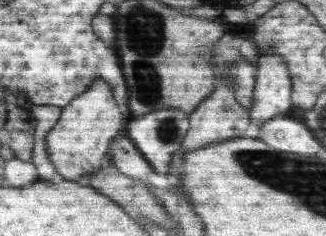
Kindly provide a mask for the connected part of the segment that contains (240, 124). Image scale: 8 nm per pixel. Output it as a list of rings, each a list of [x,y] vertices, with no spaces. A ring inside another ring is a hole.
[[[217,76],[216,90],[213,90],[212,93],[211,97],[201,102],[199,107],[190,113],[191,126],[188,133],[184,135],[182,146],[182,150],[185,152],[239,137],[250,126],[250,111],[237,103],[237,99],[233,95],[234,89],[227,78]]]

